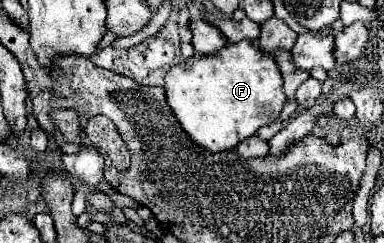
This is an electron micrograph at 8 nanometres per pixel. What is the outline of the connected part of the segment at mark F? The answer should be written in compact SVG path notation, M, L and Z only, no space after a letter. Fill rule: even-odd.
M250 40L228 44L210 56L194 56L172 66L164 76L166 102L176 114L182 130L202 150L224 152L256 134L258 128L272 124L284 102L282 76L274 58L260 54Z

